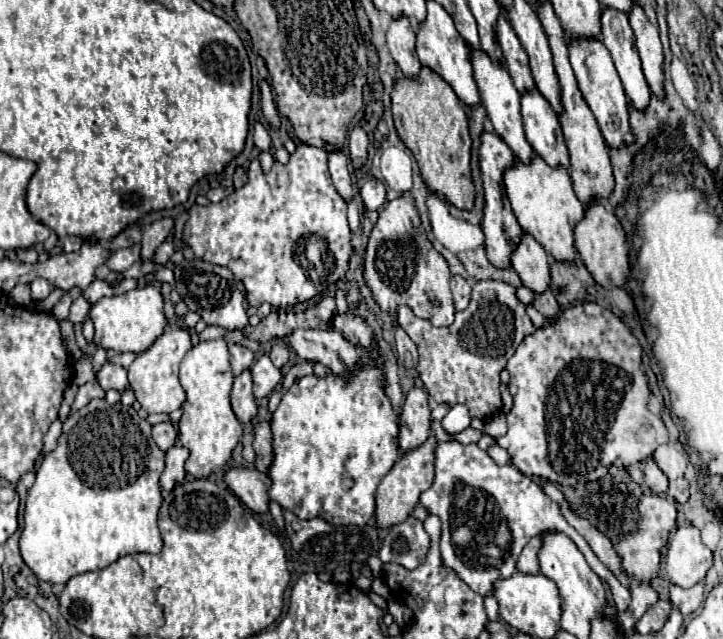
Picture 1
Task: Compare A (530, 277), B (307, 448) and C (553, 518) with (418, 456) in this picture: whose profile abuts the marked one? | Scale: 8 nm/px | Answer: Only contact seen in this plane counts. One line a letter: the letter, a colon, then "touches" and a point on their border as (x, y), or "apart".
A: apart
B: touches (380, 482)
C: touches (433, 475)

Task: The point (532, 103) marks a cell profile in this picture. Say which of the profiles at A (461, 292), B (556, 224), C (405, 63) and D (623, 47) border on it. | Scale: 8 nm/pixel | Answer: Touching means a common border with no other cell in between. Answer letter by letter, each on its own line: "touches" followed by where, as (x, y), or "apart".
A: apart
B: touches (550, 165)
C: apart
D: apart

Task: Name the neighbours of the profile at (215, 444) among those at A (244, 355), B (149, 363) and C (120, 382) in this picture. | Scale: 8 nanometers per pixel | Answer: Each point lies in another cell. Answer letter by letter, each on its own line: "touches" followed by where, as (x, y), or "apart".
A: touches (229, 360)
B: touches (179, 377)
C: apart

